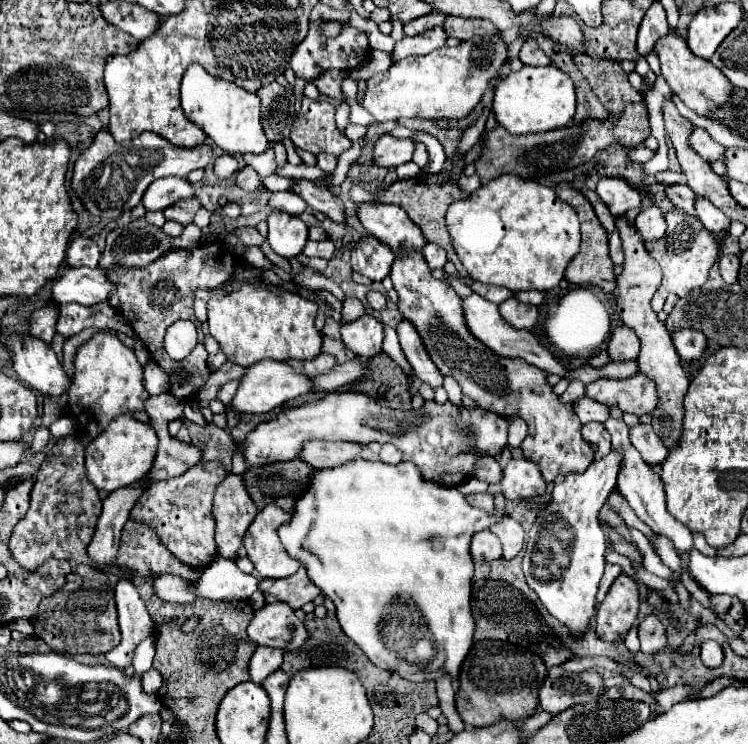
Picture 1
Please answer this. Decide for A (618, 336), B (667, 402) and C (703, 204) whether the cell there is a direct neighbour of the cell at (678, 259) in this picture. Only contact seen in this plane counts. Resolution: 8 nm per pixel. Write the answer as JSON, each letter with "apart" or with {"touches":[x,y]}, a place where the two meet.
{"A":"apart","B":{"touches":[661,277]},"C":{"touches":[707,227]}}

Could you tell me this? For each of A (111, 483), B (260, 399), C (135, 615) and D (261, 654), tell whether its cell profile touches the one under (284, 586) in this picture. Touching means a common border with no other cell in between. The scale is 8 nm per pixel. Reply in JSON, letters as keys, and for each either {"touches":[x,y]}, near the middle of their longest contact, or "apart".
{"A":"apart","B":"apart","C":"apart","D":"apart"}

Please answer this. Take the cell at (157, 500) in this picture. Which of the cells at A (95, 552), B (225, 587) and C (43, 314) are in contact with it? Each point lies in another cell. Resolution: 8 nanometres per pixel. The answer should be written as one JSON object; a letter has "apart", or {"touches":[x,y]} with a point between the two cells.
{"A":{"touches":[137,499]},"B":{"touches":[209,564]},"C":"apart"}

